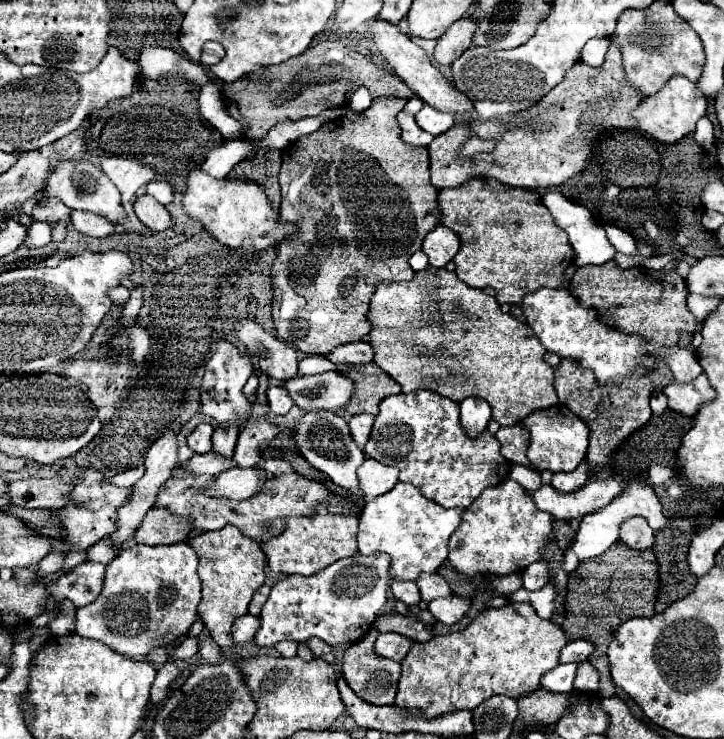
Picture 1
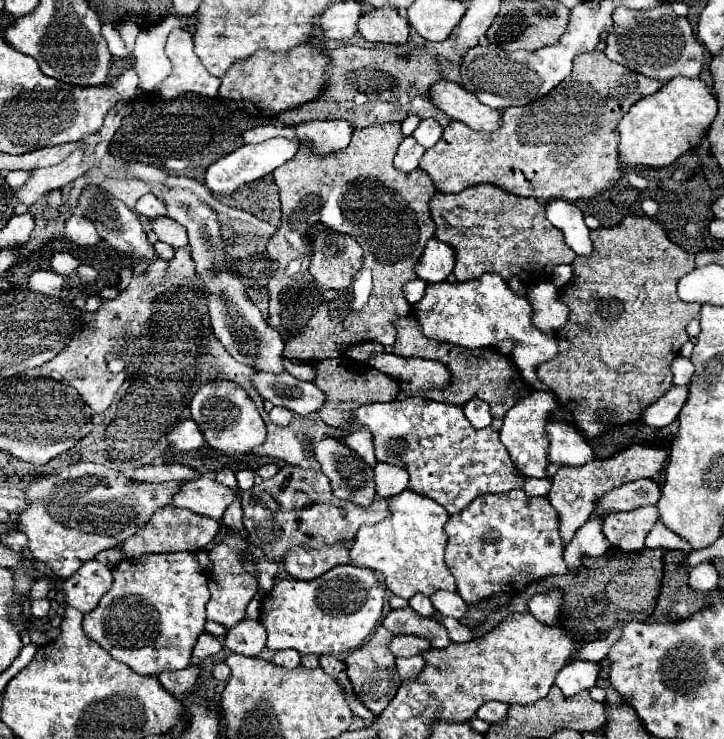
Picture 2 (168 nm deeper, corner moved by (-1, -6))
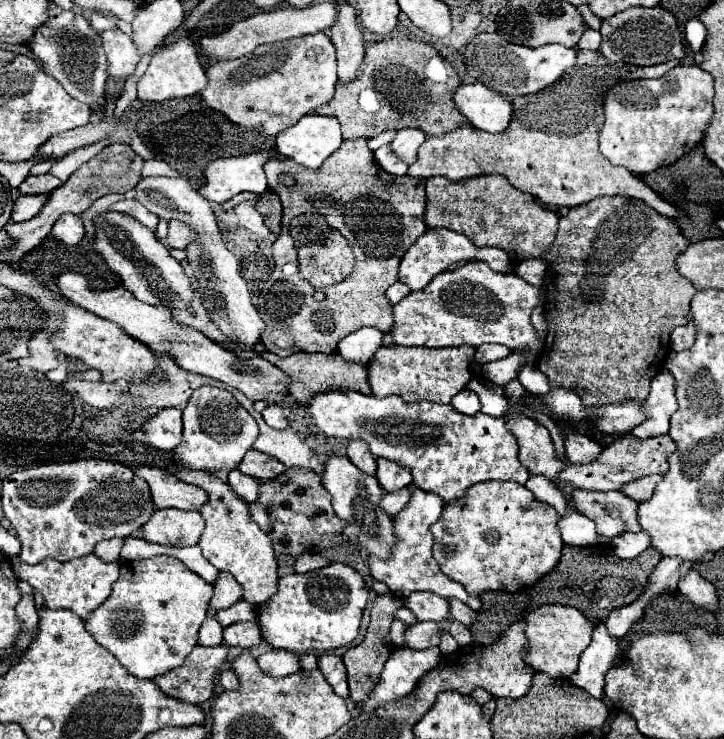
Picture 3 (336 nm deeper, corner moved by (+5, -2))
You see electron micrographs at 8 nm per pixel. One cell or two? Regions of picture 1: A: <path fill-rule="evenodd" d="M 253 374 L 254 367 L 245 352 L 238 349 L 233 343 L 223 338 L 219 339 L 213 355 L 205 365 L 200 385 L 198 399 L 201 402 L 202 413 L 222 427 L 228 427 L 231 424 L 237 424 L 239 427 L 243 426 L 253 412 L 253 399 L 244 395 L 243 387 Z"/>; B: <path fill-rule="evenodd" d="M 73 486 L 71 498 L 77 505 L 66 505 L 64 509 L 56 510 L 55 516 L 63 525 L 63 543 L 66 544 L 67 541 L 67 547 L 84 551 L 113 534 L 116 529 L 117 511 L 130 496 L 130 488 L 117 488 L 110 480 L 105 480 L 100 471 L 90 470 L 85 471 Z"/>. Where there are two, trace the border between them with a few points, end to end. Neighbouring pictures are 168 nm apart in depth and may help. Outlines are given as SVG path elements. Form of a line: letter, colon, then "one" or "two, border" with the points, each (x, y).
A: one
B: one

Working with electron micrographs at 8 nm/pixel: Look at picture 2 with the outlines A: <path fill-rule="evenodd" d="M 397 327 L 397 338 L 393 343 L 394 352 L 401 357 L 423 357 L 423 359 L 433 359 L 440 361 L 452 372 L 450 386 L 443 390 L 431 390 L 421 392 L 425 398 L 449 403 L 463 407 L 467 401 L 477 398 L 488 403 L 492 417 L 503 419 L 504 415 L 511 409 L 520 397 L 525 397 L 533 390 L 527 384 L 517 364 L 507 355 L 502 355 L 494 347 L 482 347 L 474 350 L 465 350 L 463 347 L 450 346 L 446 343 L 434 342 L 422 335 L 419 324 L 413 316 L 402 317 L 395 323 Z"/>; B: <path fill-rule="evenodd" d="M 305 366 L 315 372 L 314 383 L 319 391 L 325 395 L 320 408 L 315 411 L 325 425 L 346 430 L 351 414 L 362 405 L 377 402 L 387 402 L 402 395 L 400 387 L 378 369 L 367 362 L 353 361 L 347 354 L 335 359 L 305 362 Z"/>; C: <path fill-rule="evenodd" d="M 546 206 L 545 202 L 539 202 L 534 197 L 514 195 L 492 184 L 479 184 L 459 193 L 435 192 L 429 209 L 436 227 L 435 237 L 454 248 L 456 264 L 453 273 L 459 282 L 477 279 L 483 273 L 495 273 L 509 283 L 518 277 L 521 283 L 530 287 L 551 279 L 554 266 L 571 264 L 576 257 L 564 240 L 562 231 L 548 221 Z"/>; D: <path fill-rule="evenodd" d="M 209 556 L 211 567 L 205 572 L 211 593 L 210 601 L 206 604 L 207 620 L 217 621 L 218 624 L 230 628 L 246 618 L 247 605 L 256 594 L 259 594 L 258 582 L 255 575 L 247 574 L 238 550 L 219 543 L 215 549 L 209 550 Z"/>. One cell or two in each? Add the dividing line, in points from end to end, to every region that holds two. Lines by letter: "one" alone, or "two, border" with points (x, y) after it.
A: one
B: one
C: one
D: one

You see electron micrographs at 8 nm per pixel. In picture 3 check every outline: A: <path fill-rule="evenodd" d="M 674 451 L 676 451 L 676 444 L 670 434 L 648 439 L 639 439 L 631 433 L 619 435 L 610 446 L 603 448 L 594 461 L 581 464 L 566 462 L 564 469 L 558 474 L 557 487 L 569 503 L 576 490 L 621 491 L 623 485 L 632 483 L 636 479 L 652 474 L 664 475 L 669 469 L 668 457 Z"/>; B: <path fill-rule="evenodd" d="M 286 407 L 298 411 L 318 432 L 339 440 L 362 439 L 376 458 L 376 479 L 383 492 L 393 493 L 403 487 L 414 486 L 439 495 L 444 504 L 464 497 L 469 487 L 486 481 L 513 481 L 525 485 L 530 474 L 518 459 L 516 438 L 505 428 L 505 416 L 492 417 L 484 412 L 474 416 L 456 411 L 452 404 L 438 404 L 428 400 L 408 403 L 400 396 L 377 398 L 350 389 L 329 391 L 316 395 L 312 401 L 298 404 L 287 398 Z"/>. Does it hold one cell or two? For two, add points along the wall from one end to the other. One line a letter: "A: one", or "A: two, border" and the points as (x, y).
A: one
B: two, border (376, 458), (388, 458), (406, 467), (411, 473), (412, 484)

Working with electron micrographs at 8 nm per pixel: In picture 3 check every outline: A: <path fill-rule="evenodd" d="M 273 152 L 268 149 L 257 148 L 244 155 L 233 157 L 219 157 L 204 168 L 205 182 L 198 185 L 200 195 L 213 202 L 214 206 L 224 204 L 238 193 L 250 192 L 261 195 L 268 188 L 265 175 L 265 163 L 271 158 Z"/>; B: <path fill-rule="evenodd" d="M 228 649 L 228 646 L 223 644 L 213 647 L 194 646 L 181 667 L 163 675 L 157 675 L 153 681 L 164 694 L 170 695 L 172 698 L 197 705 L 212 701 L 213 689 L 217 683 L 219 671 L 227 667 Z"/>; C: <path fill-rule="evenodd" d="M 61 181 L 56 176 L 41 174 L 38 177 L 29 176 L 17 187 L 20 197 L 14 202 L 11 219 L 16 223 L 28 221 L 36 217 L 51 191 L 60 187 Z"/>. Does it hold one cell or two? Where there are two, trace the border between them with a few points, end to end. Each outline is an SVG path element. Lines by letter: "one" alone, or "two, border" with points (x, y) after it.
A: one
B: one
C: two, border (20, 195), (44, 193), (47, 196)

